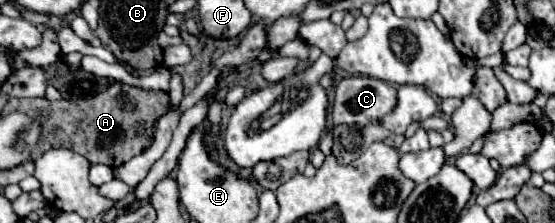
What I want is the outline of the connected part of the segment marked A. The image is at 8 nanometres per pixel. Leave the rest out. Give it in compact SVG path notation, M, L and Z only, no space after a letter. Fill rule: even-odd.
M113 82L103 94L89 100L57 100L45 104L39 110L39 122L43 128L41 140L35 148L35 154L41 154L49 148L71 148L73 152L83 154L91 164L107 164L117 168L141 154L151 140L151 124L169 110L169 94L161 90L143 90L123 82ZM139 122L147 124L147 138L137 138L135 126Z

